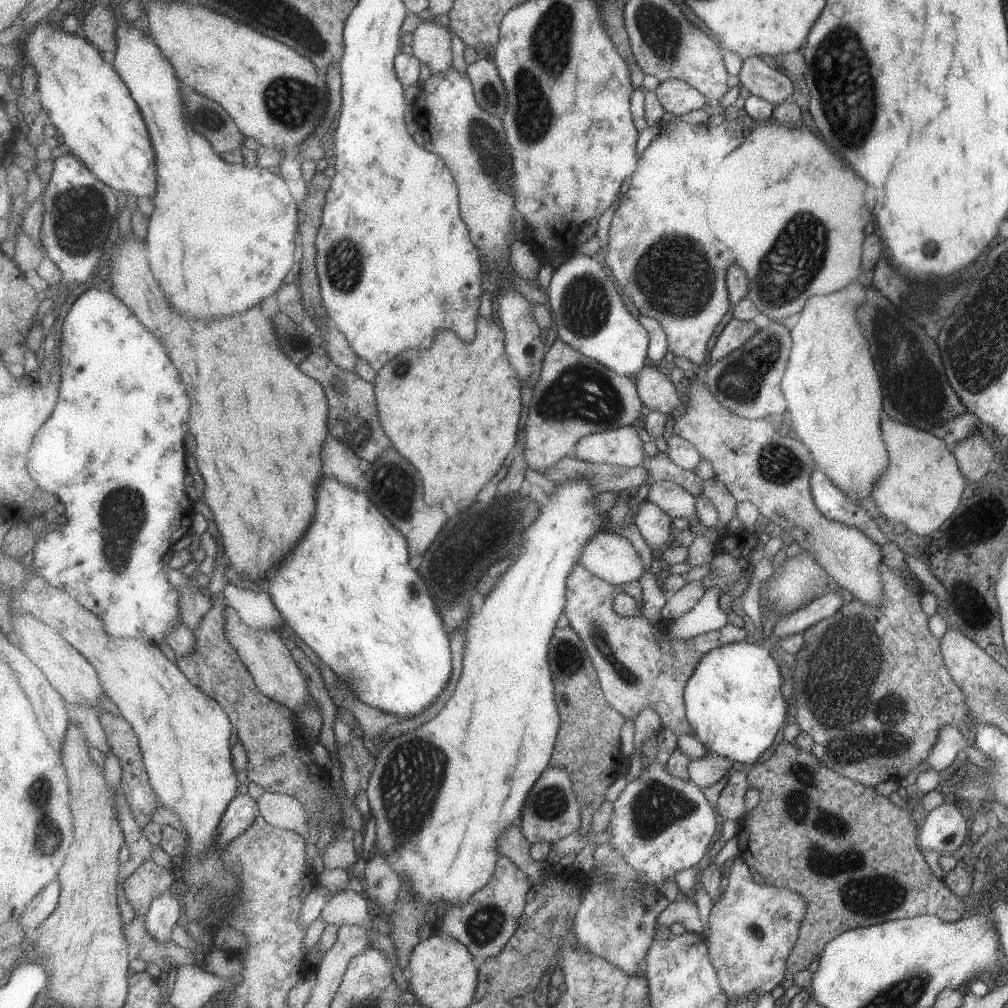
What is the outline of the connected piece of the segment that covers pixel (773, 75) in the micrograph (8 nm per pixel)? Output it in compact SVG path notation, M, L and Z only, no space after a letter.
M751 56L743 62L738 78L741 87L776 106L788 100L794 89L788 74L757 56Z

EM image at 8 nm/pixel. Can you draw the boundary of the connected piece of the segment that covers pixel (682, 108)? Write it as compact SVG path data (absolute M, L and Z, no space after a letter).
M670 79L663 81L655 90L659 102L663 104L665 112L675 116L683 116L696 110L705 108L707 98L698 92L685 80Z

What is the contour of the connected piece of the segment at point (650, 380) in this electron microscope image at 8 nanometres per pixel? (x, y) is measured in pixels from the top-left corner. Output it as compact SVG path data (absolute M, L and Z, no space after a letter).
M648 364L638 376L639 396L650 411L659 410L665 416L672 416L673 410L684 407L684 396L679 396L675 382L665 375L662 366Z

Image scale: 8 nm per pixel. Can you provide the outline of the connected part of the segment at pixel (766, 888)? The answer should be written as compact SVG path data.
M740 855L729 865L725 896L714 903L707 936L713 966L719 970L729 1005L747 1000L753 992L769 994L785 978L785 960L790 956L805 917L805 899L771 884L757 884Z

